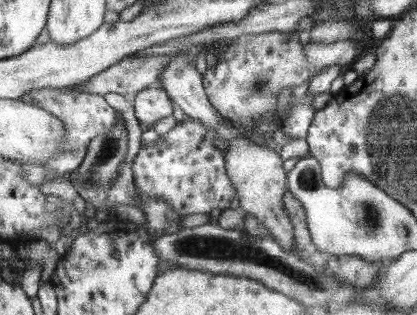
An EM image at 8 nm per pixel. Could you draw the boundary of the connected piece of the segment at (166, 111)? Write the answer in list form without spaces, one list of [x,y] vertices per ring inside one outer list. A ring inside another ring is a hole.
[[[159,84],[141,91],[135,98],[133,106],[136,111],[136,119],[142,128],[153,126],[159,120],[172,116],[175,110],[173,100]]]

